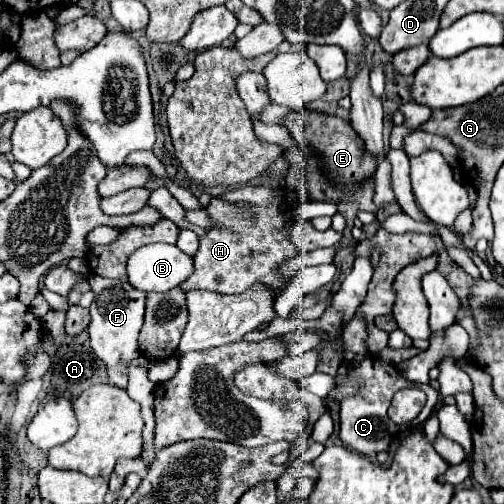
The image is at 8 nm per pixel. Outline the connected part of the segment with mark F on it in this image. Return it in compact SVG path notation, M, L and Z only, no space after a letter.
M92 275L88 279L92 293L94 293L94 301L90 305L90 347L94 351L94 355L106 365L108 371L108 379L112 385L126 389L128 385L128 365L124 365L124 361L134 361L140 351L138 351L138 333L140 327L144 323L144 305L146 305L146 293L134 289L130 283L118 281L118 279L106 279L106 277L98 277Z

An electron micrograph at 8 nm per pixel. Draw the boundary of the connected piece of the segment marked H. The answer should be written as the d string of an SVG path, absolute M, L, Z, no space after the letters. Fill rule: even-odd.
M214 197L210 201L210 217L220 229L212 229L200 239L200 249L194 257L194 273L180 285L184 293L188 293L190 289L206 289L232 295L250 289L250 285L254 283L282 287L284 281L274 271L274 267L280 267L284 261L296 257L298 251L290 237L282 233L282 229L288 227L292 219L286 217L286 209L278 201L268 207L254 205L250 207L250 211L242 211L232 203ZM250 213L256 213L256 217L252 217Z

